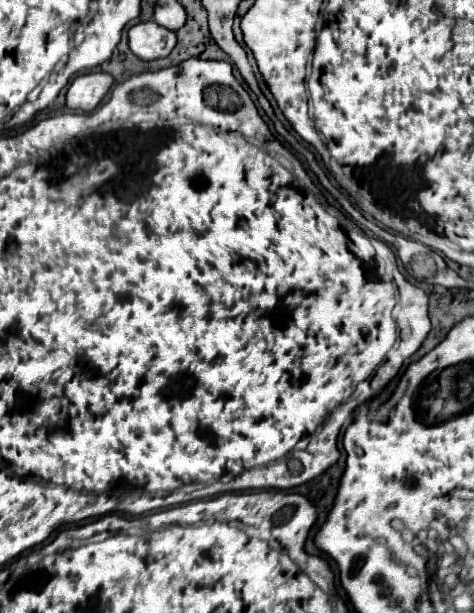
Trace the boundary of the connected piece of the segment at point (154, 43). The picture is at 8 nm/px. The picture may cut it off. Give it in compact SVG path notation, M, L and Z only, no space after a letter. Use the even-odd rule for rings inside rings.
M139 22L129 28L129 48L141 60L165 58L175 48L175 42L175 32L155 22Z

